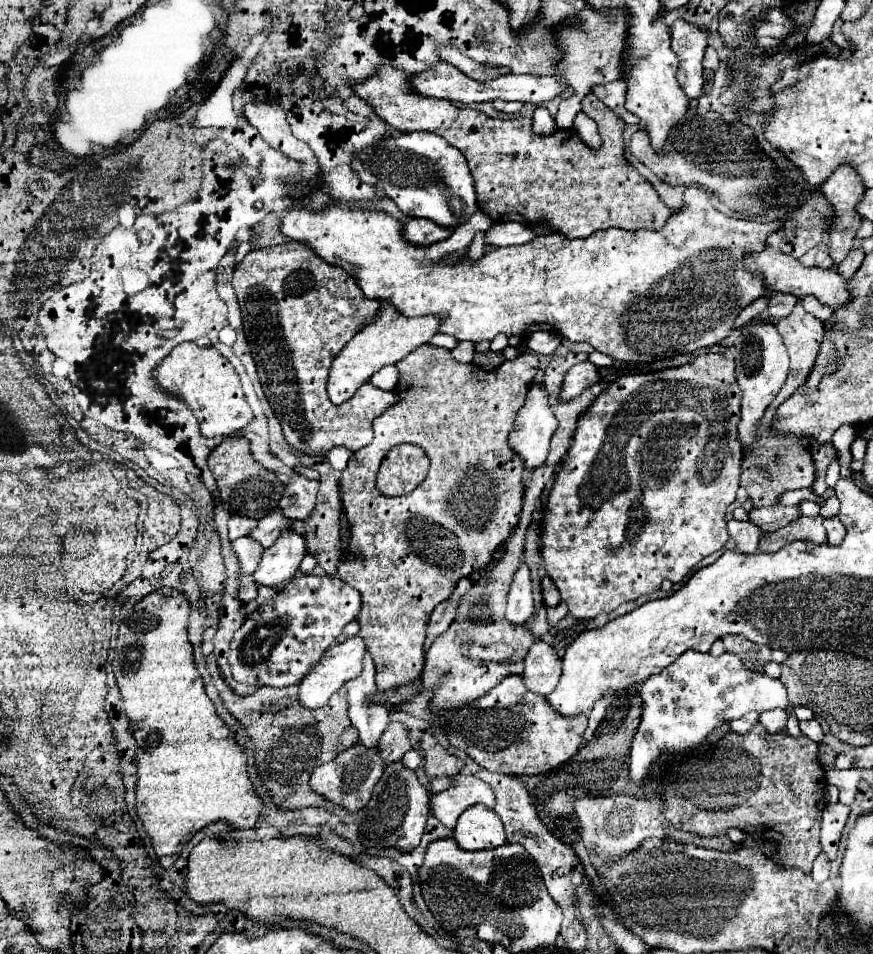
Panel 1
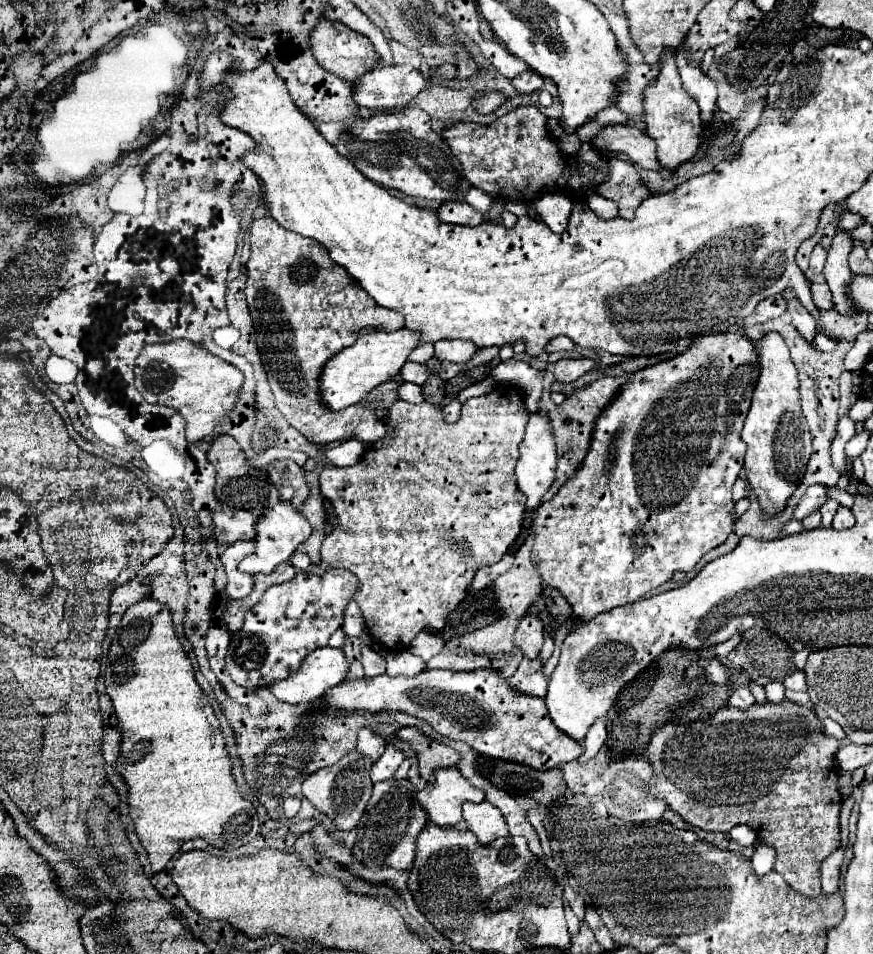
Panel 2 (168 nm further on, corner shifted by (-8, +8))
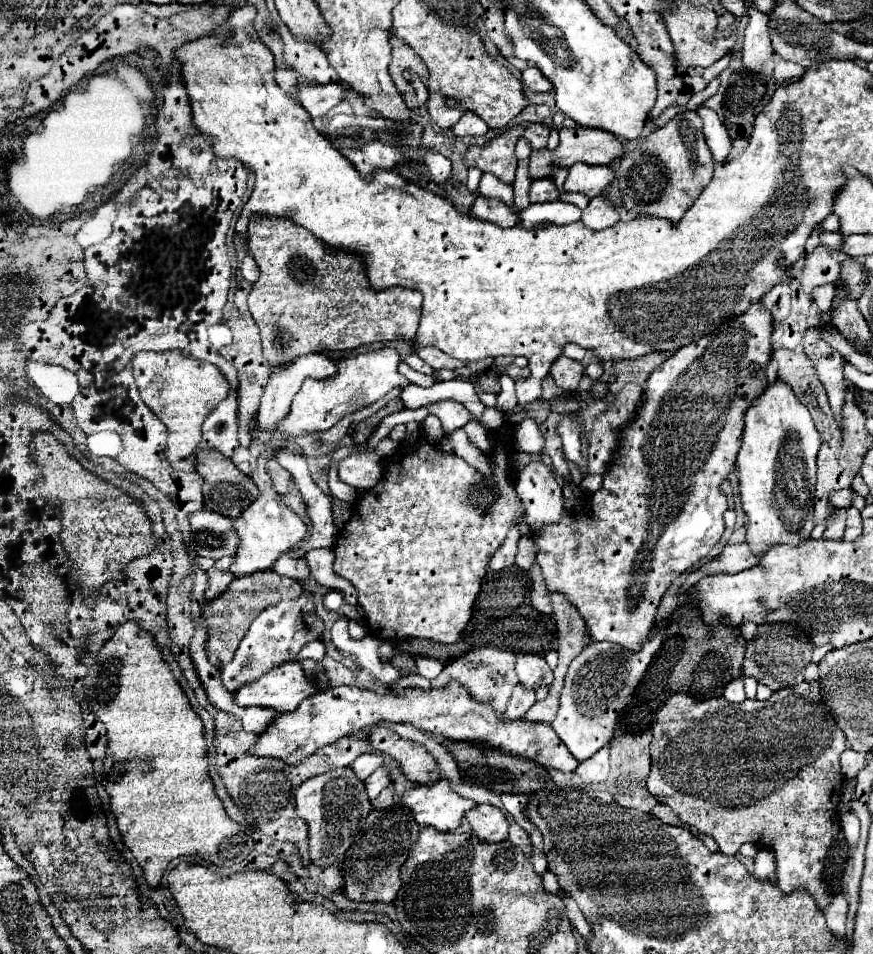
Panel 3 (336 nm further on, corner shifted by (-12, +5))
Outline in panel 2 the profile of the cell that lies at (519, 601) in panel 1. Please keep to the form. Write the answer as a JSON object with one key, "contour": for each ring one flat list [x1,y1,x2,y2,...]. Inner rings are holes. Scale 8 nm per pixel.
{"contour":[[529,612,521,618,517,632,515,632,515,644,523,650,527,658,535,658,541,652,543,646,543,622,539,614]]}

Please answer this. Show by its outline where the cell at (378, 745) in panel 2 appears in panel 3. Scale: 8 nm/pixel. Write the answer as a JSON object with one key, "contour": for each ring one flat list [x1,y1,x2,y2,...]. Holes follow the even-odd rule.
{"contour":[[359,755,359,757,353,761,351,769,353,769,353,773,355,773,357,779,365,781,381,763,383,763,383,759,381,759,379,755]]}

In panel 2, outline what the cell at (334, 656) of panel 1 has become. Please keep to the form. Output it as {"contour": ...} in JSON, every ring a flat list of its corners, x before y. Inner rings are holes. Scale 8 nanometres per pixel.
{"contour":[[325,646,325,648,319,648,319,650,311,652,303,660,303,664,301,664,301,668,297,672,293,672,285,680,273,682,269,688,283,702,289,702,289,704,307,704,307,702,313,702,315,698,325,696,325,692,331,690,333,686,341,684,347,678,347,674,349,674,349,660,347,660,345,652,341,648]]}

